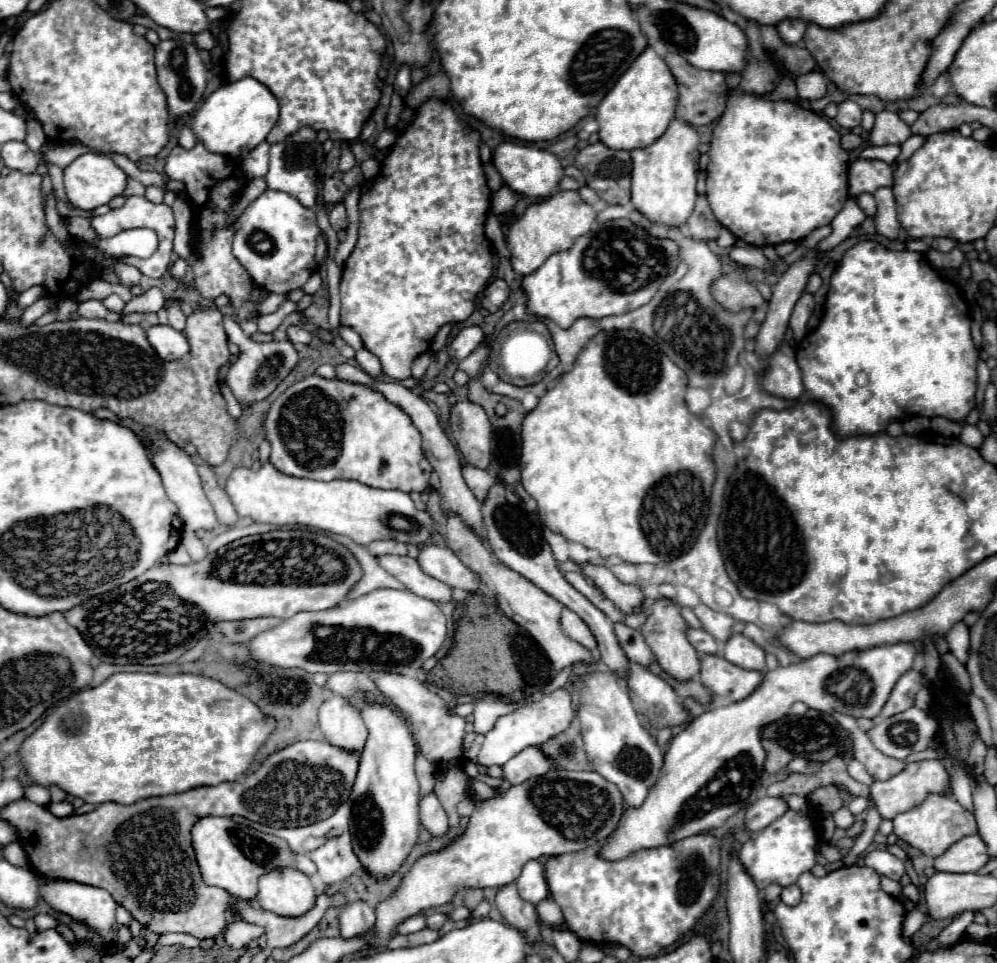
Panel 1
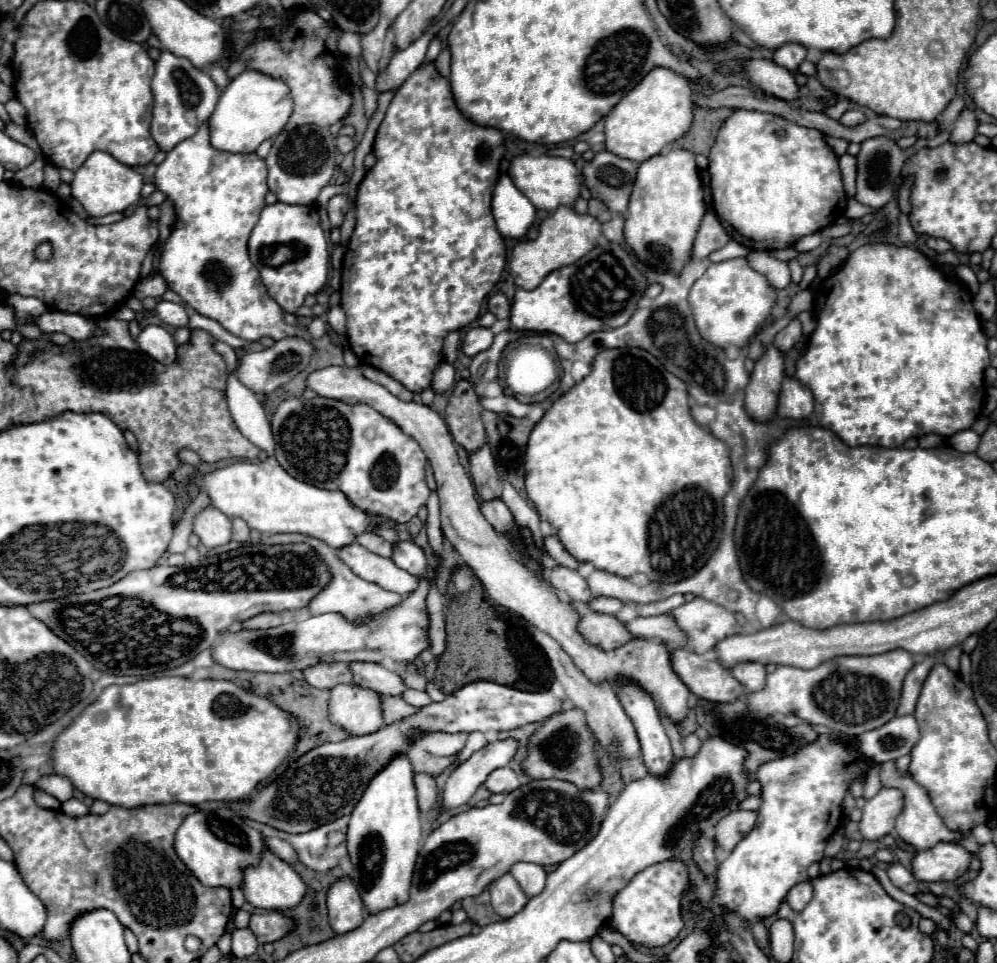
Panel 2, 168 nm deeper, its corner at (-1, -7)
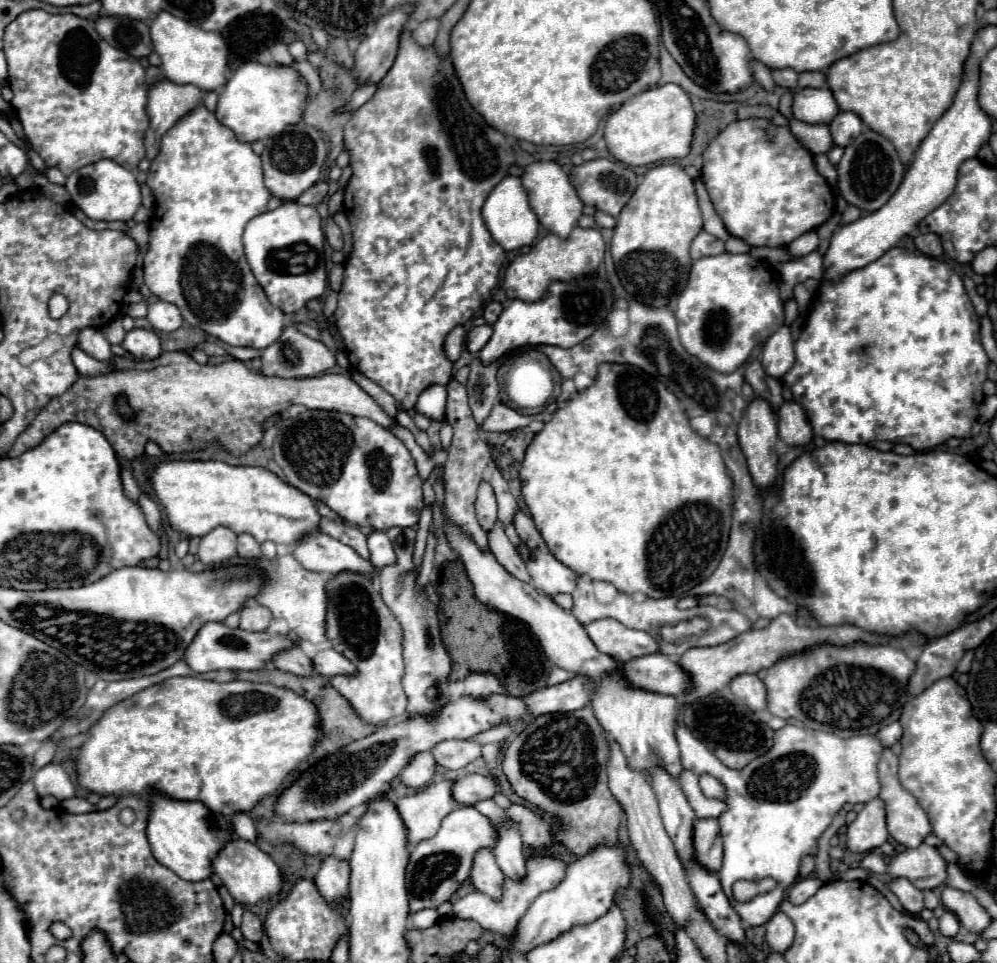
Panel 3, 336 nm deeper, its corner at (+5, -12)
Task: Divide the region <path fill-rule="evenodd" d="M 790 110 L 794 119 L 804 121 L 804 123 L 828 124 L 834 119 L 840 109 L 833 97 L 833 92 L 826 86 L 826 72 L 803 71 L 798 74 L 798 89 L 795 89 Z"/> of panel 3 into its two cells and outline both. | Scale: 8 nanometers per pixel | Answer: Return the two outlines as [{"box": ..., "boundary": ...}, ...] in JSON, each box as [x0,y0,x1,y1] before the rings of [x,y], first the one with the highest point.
[{"box":[798,71,826,89],"boundary":[[[803,71],[798,74],[798,89],[823,88],[826,86],[826,72]]]},{"box":[790,86,839,124],"boundary":[[[828,86],[795,89],[790,110],[794,119],[804,123],[828,124],[839,113],[837,101]]]}]

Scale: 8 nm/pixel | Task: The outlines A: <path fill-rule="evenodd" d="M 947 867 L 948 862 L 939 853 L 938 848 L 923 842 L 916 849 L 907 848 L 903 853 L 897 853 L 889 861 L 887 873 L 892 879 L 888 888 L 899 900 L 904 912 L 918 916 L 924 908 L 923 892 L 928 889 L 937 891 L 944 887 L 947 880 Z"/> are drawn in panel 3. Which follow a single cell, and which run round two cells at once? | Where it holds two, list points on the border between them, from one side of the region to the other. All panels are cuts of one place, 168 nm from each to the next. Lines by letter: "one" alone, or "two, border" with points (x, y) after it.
A: two, border (892, 878), (902, 876), (923, 891)

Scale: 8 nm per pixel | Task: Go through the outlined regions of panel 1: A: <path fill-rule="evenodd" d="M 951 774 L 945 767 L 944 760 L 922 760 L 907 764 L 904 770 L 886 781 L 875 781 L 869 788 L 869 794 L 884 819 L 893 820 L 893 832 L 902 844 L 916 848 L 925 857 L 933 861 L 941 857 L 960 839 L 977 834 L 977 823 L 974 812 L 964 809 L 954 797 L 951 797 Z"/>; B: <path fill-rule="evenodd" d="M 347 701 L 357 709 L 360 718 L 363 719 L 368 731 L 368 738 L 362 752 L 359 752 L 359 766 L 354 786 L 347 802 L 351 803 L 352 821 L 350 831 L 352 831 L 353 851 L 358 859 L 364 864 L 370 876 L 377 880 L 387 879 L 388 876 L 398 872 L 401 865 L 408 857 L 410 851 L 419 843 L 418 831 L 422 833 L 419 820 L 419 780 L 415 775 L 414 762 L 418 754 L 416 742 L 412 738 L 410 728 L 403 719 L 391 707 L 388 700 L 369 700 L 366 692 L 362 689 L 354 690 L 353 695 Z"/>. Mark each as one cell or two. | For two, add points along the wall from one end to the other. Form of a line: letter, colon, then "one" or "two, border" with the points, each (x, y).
A: two, border (950, 794), (930, 794), (917, 806), (900, 812), (893, 820)
B: one

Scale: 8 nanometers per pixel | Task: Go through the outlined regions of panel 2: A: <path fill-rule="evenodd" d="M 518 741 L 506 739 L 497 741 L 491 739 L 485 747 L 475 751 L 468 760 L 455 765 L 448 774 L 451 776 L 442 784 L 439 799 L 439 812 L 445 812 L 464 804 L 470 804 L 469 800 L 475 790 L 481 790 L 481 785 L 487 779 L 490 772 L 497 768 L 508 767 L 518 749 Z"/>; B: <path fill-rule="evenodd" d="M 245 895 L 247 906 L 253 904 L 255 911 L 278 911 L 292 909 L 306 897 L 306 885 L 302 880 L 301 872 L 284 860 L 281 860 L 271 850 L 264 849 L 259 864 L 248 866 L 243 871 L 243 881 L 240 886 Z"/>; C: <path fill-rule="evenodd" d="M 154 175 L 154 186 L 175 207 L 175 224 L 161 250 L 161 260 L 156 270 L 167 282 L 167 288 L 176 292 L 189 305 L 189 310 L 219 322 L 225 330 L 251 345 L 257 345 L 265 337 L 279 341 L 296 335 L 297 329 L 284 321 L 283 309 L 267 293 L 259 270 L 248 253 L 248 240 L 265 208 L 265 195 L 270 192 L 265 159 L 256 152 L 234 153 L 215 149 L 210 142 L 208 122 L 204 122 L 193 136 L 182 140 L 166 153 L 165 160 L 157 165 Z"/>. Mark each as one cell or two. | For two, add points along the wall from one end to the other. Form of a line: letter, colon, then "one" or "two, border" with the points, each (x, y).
A: one
B: one
C: one

